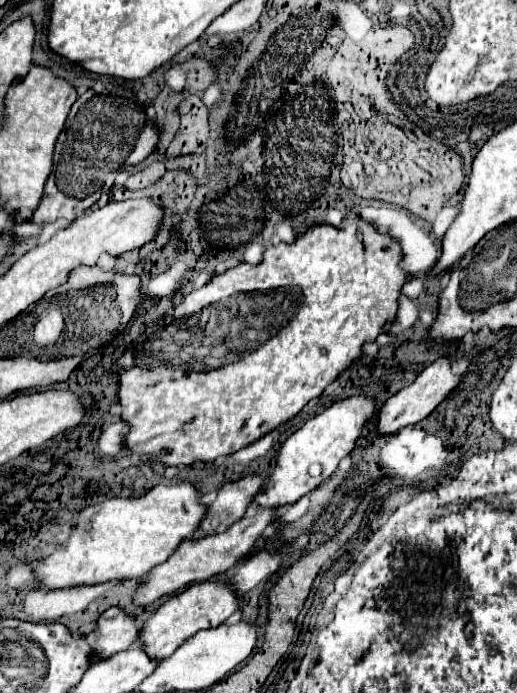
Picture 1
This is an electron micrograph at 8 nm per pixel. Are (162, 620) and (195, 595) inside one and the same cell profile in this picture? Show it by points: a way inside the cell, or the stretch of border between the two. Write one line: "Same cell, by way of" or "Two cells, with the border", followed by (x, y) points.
Same cell, by way of (179, 613)

